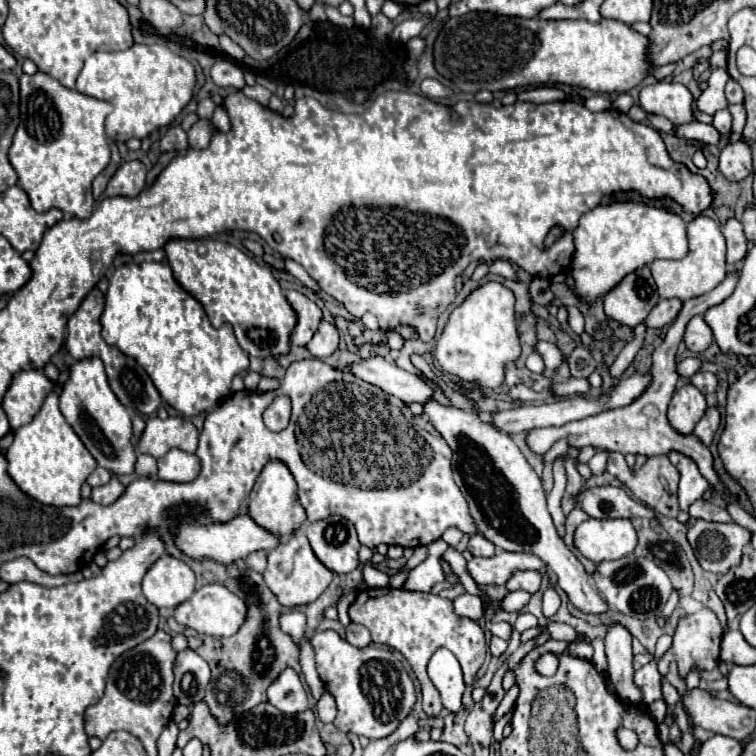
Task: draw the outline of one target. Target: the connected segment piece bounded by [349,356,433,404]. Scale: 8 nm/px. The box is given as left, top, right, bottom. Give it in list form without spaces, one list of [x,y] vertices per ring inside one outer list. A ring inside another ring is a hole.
[[[371,356],[367,360],[361,360],[359,364],[353,364],[349,368],[357,378],[379,386],[383,392],[403,400],[405,404],[425,404],[427,400],[433,400],[433,386],[427,384],[423,378],[409,374],[395,364],[389,364],[381,356]]]

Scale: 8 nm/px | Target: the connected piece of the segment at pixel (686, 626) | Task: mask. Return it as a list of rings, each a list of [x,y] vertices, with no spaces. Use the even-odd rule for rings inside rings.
[[[699,610],[695,614],[687,614],[681,616],[673,634],[673,646],[669,650],[671,660],[677,662],[679,668],[679,678],[685,680],[685,676],[691,670],[713,670],[719,662],[719,644],[721,644],[721,634],[723,634],[723,626],[719,622],[719,618],[711,612],[711,610]]]

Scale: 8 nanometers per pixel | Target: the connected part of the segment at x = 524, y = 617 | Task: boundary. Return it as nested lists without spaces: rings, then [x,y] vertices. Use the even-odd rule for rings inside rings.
[[[519,614],[517,622],[515,622],[515,630],[517,632],[525,632],[529,628],[535,628],[537,626],[537,618],[533,614]]]

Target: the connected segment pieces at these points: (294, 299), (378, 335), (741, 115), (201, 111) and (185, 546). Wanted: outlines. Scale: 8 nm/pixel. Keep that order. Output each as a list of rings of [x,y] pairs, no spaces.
[[[287,290],[285,296],[287,296],[289,304],[293,306],[293,310],[297,312],[297,326],[295,326],[291,342],[295,346],[305,346],[317,332],[317,326],[323,320],[323,312],[313,300],[309,300],[305,294],[301,294],[297,290]]]
[[[383,328],[373,332],[373,330],[363,330],[361,336],[353,338],[353,344],[355,346],[363,346],[363,344],[377,344],[377,342],[385,342],[385,334],[383,334]]]
[[[737,104],[737,106],[729,106],[729,110],[733,114],[731,134],[733,136],[739,136],[743,132],[743,126],[745,126],[745,108],[743,108],[743,104]]]
[[[207,97],[199,101],[197,107],[197,114],[199,118],[210,119],[213,115],[215,108],[216,104],[210,97]]]
[[[235,516],[223,524],[187,524],[181,526],[177,532],[177,546],[191,558],[209,558],[215,562],[235,562],[237,558],[247,558],[255,550],[273,550],[279,544],[279,538],[273,538],[267,530],[261,530],[249,516]]]

